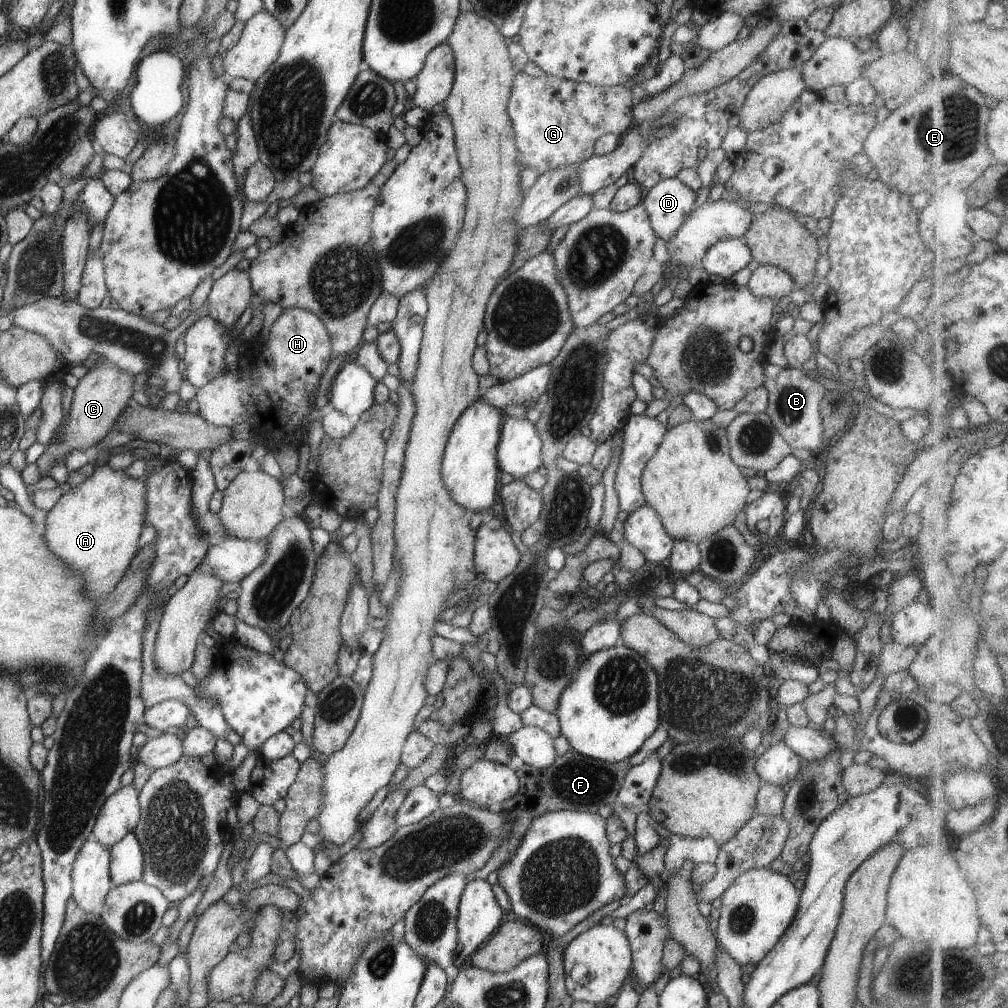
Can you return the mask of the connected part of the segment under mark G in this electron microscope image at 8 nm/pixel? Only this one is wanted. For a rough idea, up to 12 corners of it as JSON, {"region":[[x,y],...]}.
{"region":[[514,74],[516,164],[539,175],[631,125],[631,92]]}

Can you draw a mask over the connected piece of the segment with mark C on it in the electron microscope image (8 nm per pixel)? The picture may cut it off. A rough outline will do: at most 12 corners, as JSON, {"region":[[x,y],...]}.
{"region":[[98,360],[78,380],[64,423],[35,465],[50,476],[92,453],[129,406],[134,378]]}

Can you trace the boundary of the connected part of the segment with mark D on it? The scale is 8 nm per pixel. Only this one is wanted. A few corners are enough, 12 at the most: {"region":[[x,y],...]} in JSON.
{"region":[[675,177],[643,194],[653,233],[665,244],[694,208]]}

